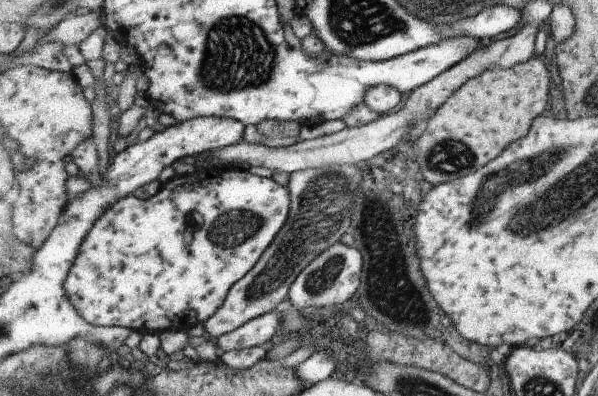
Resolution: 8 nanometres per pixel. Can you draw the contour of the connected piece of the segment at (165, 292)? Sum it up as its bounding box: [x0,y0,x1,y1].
[66,167,293,333]

